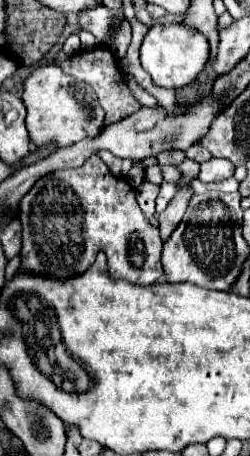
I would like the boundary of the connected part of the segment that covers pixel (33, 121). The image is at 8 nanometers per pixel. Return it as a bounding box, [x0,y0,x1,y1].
[22,63,104,147]

